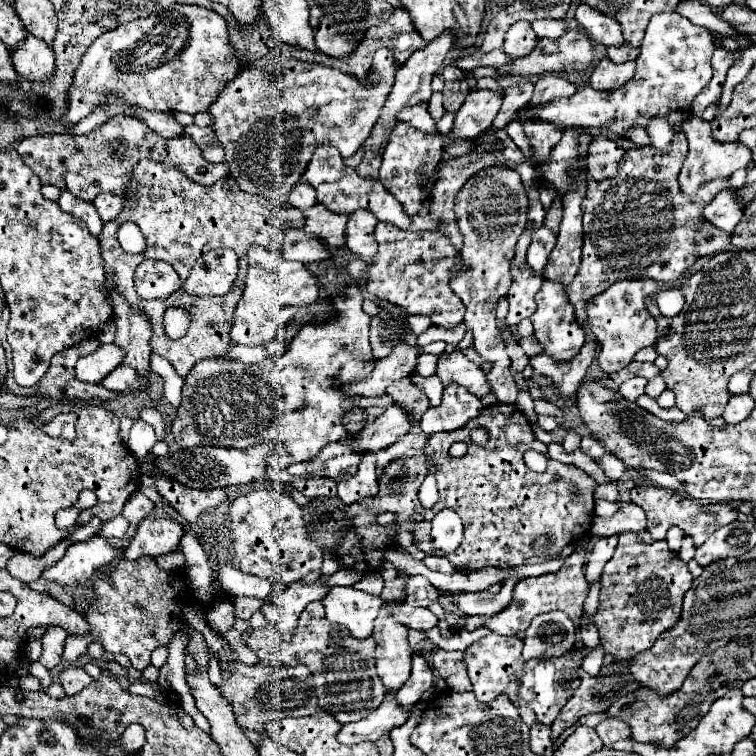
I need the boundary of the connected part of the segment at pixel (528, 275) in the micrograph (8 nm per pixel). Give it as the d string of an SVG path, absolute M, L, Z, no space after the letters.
M512 264L512 278L514 282L508 292L510 310L506 316L506 324L516 328L520 320L534 314L534 308L536 308L534 296L540 290L544 278L538 276L530 266L514 266L514 264Z

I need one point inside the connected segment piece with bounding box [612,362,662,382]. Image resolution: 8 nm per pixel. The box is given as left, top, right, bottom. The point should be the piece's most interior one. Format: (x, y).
(647, 369)

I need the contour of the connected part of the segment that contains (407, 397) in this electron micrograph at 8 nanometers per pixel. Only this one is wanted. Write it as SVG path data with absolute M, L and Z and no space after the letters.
M406 376L398 382L392 382L386 390L394 402L402 404L412 416L414 416L414 432L418 432L418 422L422 418L422 414L430 408L430 402L428 402L428 396L424 392L418 390L416 384L412 384L412 378Z

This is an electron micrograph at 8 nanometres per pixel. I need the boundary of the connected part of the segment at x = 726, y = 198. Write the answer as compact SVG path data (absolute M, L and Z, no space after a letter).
M726 188L722 192L716 194L716 198L704 208L704 218L710 220L714 226L718 226L720 230L732 232L734 226L744 218L742 212L742 202L738 202L736 190Z

